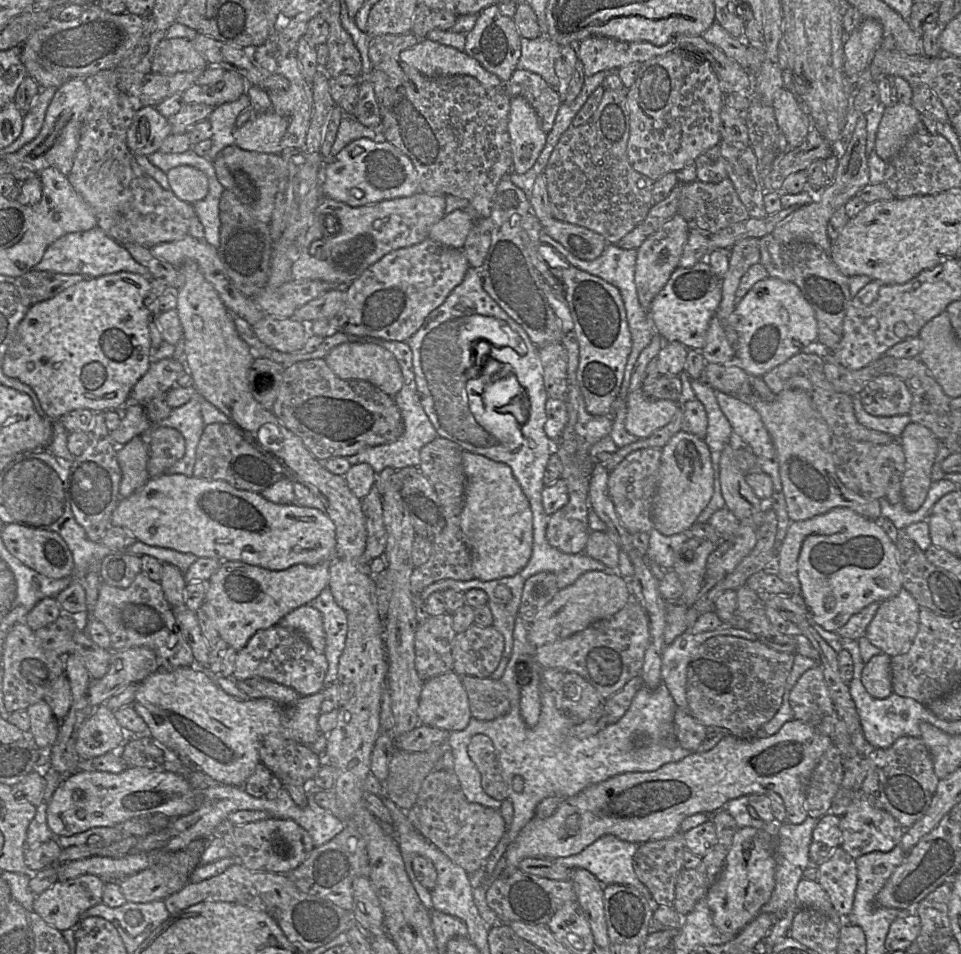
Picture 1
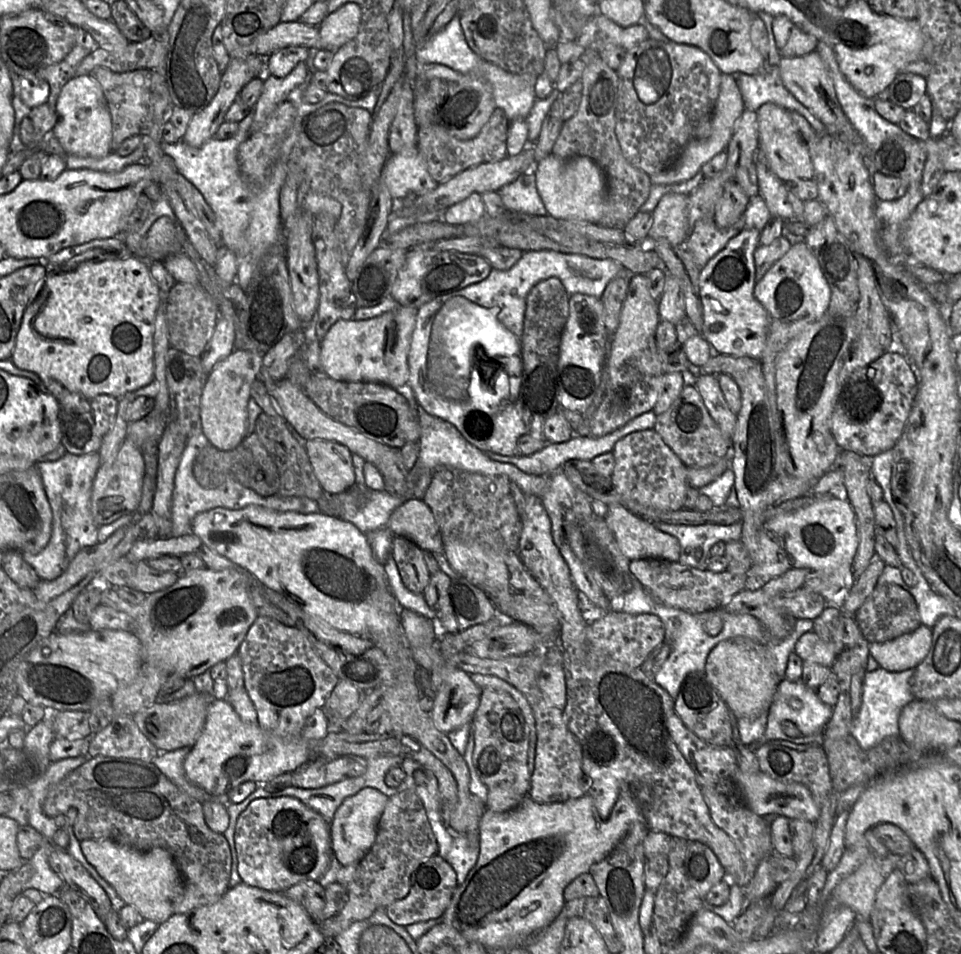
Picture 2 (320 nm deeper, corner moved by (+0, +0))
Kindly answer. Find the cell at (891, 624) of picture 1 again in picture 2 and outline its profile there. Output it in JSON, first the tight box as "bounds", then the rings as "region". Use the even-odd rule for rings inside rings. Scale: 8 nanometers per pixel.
{"bounds":[870,624,932,672],"region":[[[921,624],[911,633],[882,643],[870,643],[871,655],[880,668],[889,672],[902,672],[916,668],[927,656],[931,643],[932,628]]]}

